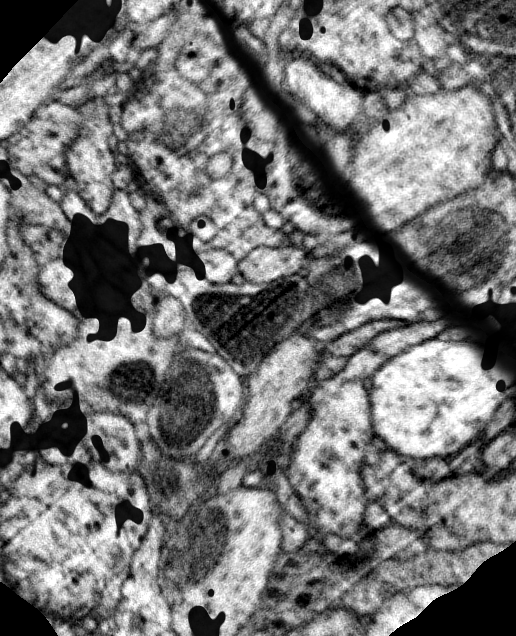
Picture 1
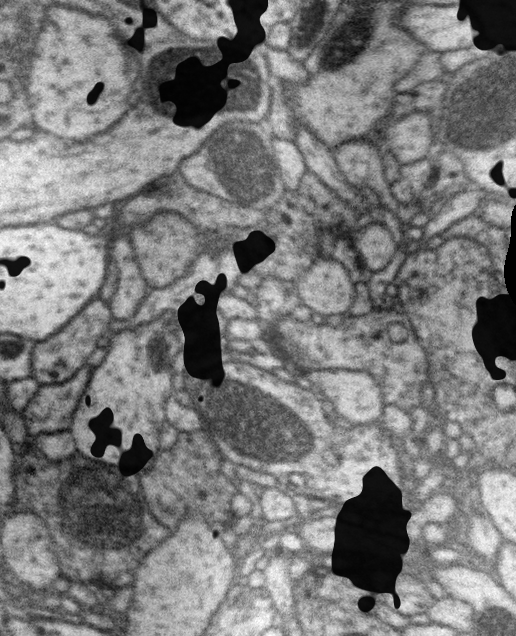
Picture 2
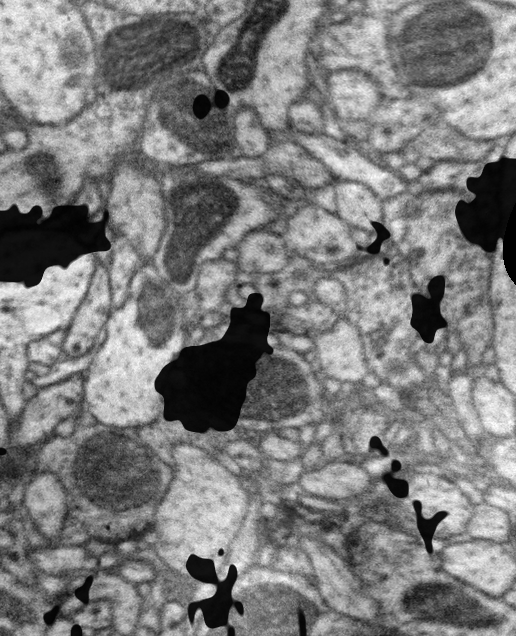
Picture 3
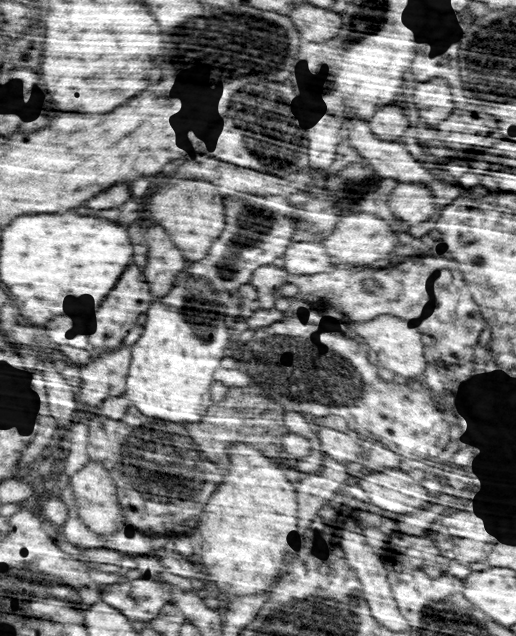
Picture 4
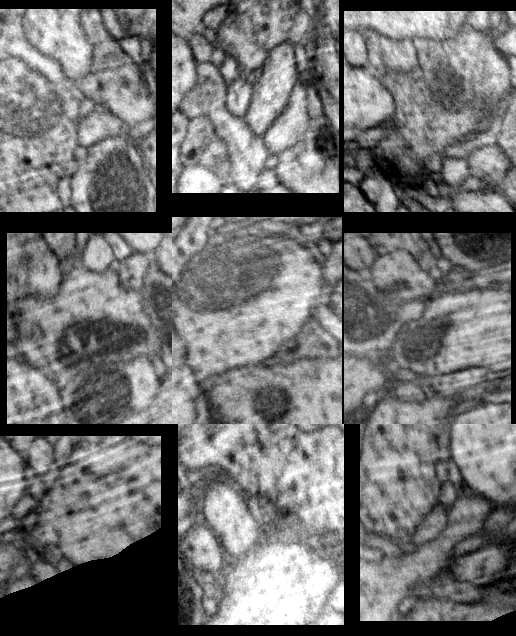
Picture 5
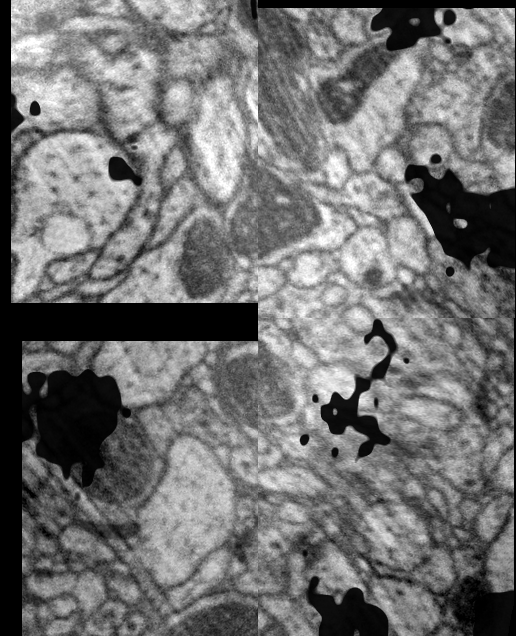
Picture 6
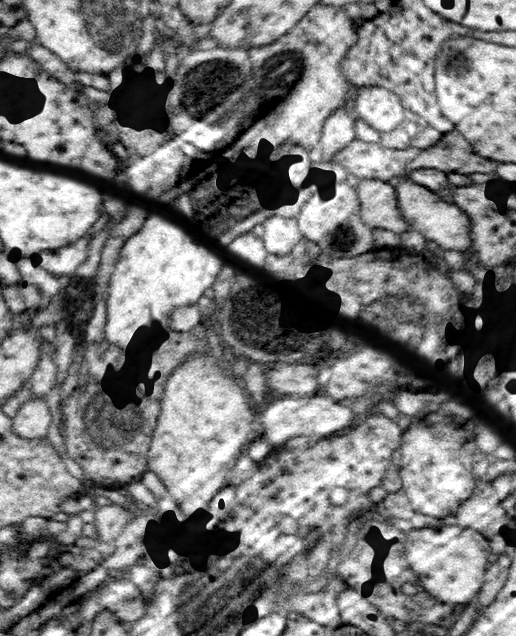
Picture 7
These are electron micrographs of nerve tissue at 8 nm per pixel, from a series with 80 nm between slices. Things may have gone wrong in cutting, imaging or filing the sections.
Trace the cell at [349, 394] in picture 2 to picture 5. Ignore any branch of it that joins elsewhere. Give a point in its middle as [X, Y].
[91, 128]

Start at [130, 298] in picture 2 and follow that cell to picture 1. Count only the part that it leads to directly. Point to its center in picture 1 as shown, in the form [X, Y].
[342, 346]

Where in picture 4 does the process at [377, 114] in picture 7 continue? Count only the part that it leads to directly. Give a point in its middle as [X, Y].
[434, 101]

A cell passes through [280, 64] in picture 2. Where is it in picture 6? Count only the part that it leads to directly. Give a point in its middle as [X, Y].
[347, 26]

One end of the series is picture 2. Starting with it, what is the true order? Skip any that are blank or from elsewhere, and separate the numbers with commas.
2, 4, 3, 6, 1, 7, 5

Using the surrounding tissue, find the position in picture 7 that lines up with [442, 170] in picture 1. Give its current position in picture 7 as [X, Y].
[174, 448]

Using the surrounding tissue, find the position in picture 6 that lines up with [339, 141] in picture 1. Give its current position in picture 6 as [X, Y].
[252, 474]

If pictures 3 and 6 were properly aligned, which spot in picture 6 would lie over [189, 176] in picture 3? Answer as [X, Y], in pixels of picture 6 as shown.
[272, 181]

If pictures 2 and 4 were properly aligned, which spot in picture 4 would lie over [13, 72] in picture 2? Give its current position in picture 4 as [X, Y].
[26, 56]

